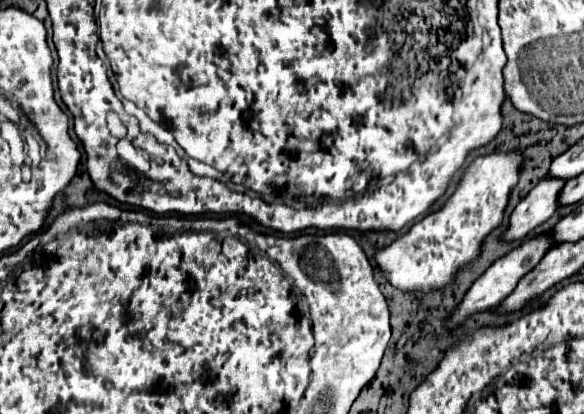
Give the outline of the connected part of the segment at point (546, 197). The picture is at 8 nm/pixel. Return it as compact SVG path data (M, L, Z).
M544 177L512 211L510 229L502 235L504 241L518 241L526 237L534 227L542 225L560 207L560 191L564 189L564 179Z

